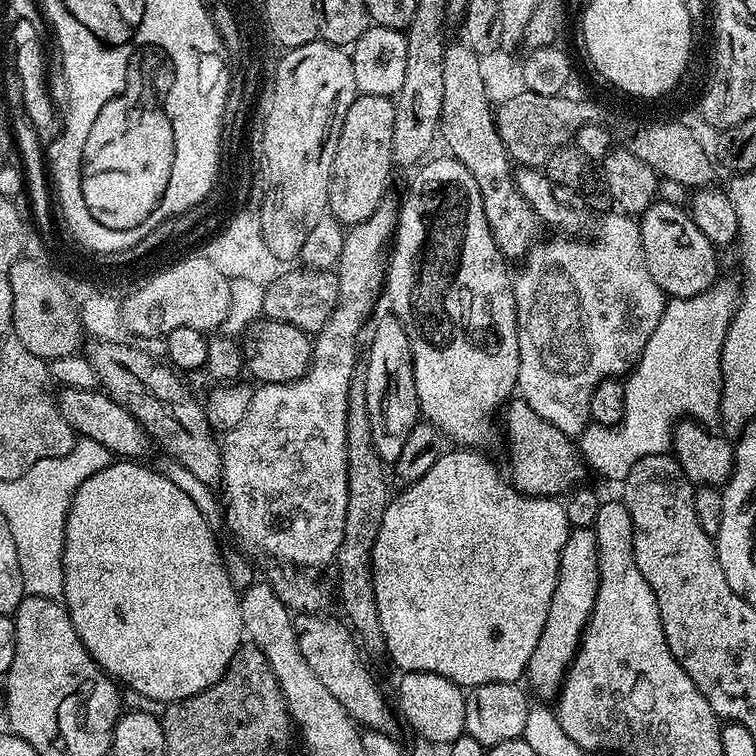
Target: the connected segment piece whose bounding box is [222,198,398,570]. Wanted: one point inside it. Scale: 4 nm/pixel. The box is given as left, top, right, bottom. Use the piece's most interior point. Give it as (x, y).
(285, 480)

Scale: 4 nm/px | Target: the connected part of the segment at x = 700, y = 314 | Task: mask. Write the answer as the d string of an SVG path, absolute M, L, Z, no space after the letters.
M717 282L708 288L702 294L694 294L690 298L678 298L677 296L671 297L665 303L664 313L662 314L662 322L658 322L658 326L654 329L654 334L650 334L650 342L646 342L646 350L642 350L642 354L638 358L635 368L627 373L626 383L624 386L624 393L626 394L626 410L622 422L614 428L607 428L601 424L592 424L585 428L584 432L578 437L578 447L580 455L583 456L585 465L589 469L592 468L600 476L605 476L608 480L616 480L616 482L623 482L623 480L630 474L630 466L634 466L634 462L638 462L638 458L646 458L650 454L665 454L672 447L672 433L676 430L676 425L685 418L691 418L697 424L704 425L705 428L712 430L721 423L722 417L720 414L720 403L722 402L722 370L720 369L720 359L722 358L722 346L724 339L728 333L728 327L732 321L732 315L736 313L736 306L740 303L740 294L742 288L739 283L737 284L723 284Z

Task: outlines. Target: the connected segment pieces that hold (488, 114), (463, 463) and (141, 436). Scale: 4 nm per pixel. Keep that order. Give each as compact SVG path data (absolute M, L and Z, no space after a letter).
M462 42L449 43L445 47L442 66L442 140L448 143L447 151L452 159L462 162L462 166L470 170L474 182L478 182L486 222L494 242L500 247L500 253L509 261L516 262L527 256L537 239L538 219L535 210L515 184L514 164L499 136L494 104L483 85L479 60L476 52Z
M456 450L460 452L445 451L442 458L438 458L438 462L434 462L434 466L430 466L430 470L426 470L426 474L422 474L422 478L418 478L418 482L407 485L403 489L401 496L393 495L388 501L388 509L386 514L382 514L382 530L378 530L378 542L374 542L374 554L372 555L372 577L374 578L374 598L378 606L378 618L382 622L382 634L384 635L384 647L386 656L389 656L404 674L427 674L430 676L441 676L446 678L452 684L459 684L461 689L471 690L479 686L479 684L489 684L490 682L506 682L507 684L519 681L521 677L527 673L530 656L534 654L534 648L538 646L538 640L542 638L542 632L546 626L546 620L550 614L552 599L554 598L554 588L558 582L558 566L562 558L562 546L566 546L566 538L570 531L570 525L566 518L566 510L563 503L559 499L549 498L547 496L527 496L526 493L517 490L515 484L509 482L504 476L484 457L485 453L480 450Z
M61 387L58 392L60 412L66 418L66 422L75 430L77 437L98 442L98 446L106 446L113 457L127 458L136 462L154 448L154 441L148 435L146 429L118 402L114 402L111 396L104 390L91 388L90 390L78 390L77 388Z

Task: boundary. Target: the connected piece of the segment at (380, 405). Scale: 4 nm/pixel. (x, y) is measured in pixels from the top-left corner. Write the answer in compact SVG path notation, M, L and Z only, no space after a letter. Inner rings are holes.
M385 314L376 324L376 330L372 336L372 346L367 347L368 370L363 371L364 385L366 386L366 406L370 414L370 426L374 434L374 446L380 457L384 459L385 465L395 465L402 454L402 446L406 446L406 438L410 438L410 430L421 419L420 403L414 386L414 366L412 365L412 347L410 338L397 316Z

